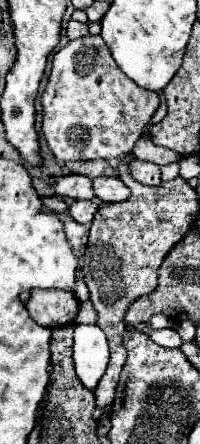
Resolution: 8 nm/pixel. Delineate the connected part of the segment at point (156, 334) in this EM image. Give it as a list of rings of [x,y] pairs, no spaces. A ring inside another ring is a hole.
[[[148,329],[152,331],[152,339],[162,347],[180,347],[182,339],[176,329]]]

